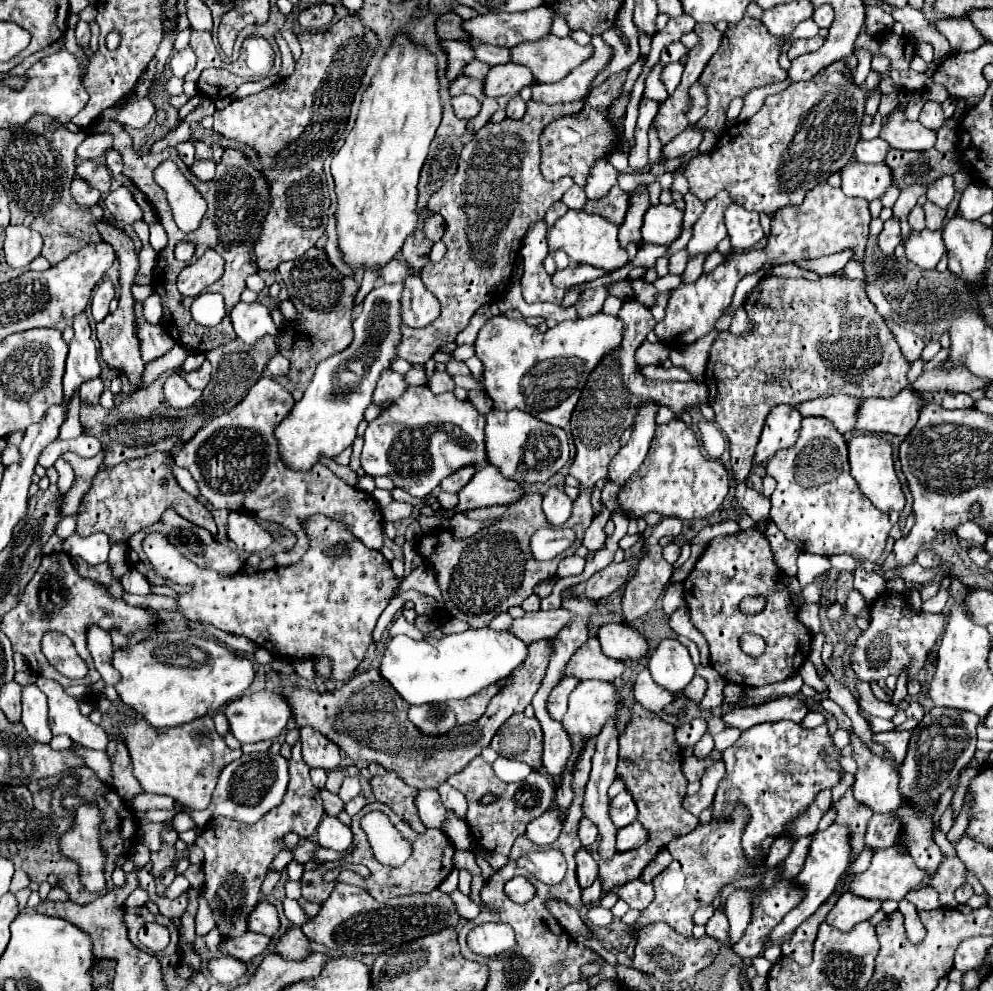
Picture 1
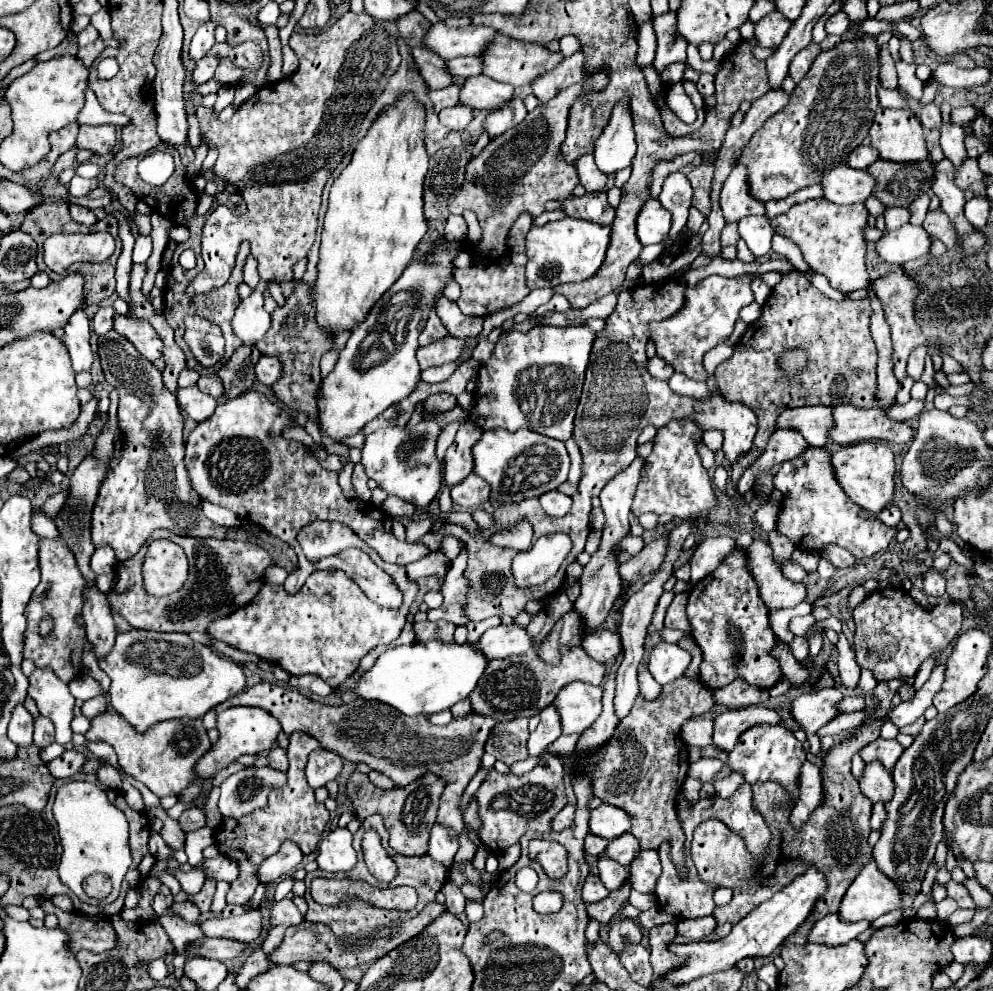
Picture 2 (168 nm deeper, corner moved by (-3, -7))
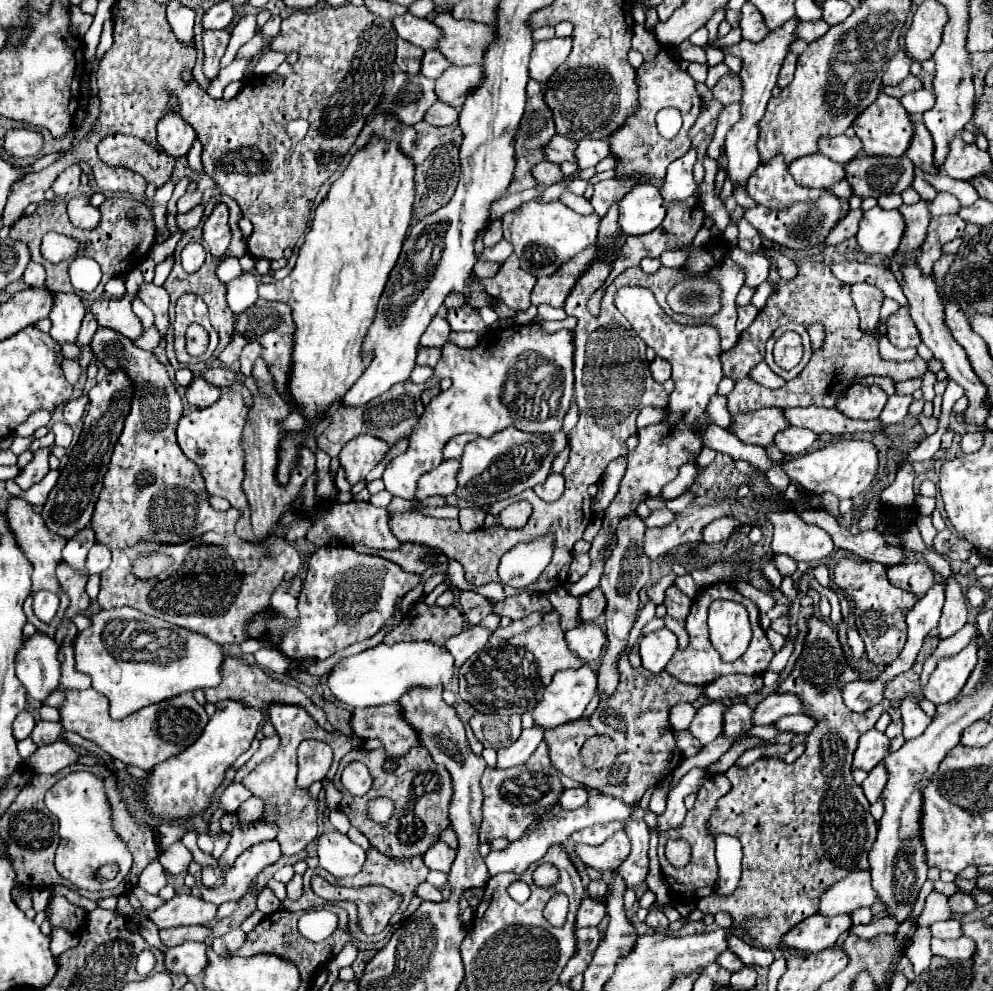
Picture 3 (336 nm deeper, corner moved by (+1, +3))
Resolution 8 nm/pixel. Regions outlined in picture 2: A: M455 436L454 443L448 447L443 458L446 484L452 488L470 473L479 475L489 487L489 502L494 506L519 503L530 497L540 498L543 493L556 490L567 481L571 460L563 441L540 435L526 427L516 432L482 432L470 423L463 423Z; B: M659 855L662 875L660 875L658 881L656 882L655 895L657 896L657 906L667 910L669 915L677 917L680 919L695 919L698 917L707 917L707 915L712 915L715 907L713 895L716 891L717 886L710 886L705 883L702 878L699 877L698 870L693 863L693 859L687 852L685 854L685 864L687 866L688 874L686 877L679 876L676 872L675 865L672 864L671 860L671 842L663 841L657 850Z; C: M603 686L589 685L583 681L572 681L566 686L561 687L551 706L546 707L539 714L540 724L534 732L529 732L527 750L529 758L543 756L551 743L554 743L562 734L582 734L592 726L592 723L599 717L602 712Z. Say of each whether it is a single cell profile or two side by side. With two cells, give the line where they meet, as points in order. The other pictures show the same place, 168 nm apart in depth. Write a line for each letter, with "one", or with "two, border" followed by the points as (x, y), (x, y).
A: two, border (483, 432), (471, 447), (473, 472)
B: one
C: two, border (551, 706), (556, 710), (559, 717), (562, 733)

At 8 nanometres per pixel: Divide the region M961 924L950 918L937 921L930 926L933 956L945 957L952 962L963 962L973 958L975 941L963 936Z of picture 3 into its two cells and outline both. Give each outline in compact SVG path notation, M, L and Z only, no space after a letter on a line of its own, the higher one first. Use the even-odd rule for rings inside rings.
M952 918L947 920L937 921L932 924L929 931L932 938L938 938L943 940L959 939L963 936L961 931L961 924L958 921L953 921Z
M966 936L950 940L931 938L933 956L945 957L952 962L963 962L973 958L975 949L975 941Z

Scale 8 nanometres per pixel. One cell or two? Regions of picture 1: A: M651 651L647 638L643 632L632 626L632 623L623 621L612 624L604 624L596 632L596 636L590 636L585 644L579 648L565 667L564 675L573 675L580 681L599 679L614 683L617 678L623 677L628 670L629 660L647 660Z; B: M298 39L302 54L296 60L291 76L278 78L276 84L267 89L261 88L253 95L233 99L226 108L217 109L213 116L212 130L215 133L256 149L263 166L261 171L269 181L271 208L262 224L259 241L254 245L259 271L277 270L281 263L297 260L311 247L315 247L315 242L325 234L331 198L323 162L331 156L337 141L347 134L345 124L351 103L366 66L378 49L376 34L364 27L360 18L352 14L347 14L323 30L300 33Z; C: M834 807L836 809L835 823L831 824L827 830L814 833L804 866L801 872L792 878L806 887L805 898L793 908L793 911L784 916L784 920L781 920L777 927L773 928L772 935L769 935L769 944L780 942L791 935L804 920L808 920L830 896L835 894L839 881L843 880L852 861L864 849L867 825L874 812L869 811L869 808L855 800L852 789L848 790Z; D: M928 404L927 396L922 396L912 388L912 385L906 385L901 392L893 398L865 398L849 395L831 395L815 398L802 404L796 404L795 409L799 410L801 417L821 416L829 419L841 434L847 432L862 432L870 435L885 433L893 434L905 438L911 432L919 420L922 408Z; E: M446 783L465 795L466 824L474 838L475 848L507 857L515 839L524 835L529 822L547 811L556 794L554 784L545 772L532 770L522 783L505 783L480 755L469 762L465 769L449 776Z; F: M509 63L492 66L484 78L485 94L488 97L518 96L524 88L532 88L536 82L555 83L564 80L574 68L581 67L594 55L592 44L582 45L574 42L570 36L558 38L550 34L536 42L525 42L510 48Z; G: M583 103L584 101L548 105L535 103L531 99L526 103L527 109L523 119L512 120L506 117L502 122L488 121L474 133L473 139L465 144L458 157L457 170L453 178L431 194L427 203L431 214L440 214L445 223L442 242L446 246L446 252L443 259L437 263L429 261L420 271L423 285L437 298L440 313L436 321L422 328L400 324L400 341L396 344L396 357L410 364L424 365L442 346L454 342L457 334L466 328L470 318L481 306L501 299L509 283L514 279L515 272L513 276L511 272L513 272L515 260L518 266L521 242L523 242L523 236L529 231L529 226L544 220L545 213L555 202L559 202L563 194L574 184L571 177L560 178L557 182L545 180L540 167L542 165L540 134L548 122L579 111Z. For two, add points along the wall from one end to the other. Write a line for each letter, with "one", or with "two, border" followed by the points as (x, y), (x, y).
A: two, border (596, 636), (600, 648), (607, 655), (627, 662)
B: one
C: two, border (835, 823), (846, 825), (851, 832), (851, 857), (853, 859)
D: two, border (860, 399), (855, 424), (856, 431)
E: one
F: two, border (510, 62), (513, 61), (524, 65), (536, 81)
G: one

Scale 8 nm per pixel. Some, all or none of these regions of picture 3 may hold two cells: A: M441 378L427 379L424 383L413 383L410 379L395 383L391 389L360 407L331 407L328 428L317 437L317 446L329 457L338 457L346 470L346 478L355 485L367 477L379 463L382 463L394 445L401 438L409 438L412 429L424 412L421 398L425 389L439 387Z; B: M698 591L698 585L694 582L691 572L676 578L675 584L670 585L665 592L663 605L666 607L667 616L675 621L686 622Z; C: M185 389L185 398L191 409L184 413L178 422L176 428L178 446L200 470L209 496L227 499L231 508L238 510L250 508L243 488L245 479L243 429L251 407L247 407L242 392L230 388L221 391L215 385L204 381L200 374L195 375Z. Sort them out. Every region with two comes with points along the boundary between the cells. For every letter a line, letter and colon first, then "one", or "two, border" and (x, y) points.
A: two, border (390, 448), (378, 436), (363, 433), (353, 436), (339, 451), (339, 457)
B: two, border (675, 583), (675, 586), (692, 600)
C: two, border (222, 391), (219, 397), (208, 406), (191, 408)

